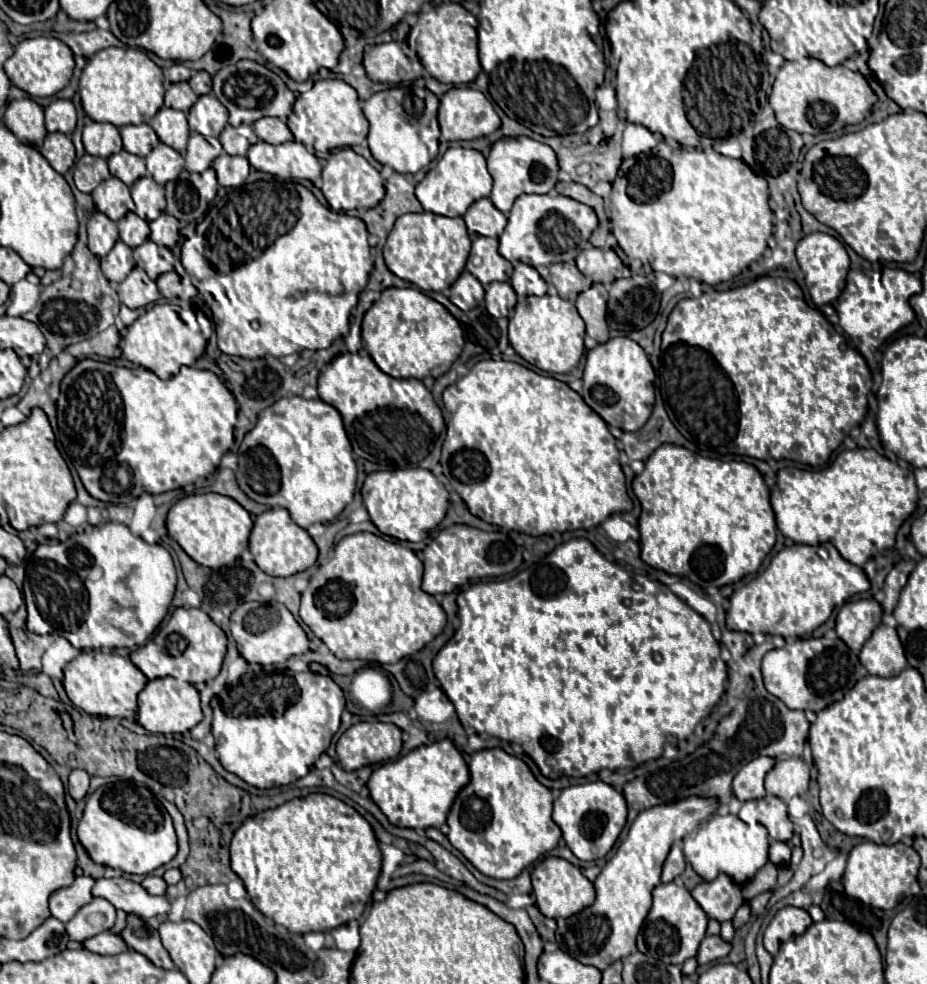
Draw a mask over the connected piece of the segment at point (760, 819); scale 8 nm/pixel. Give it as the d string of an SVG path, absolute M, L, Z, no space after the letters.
M765 795L763 799L755 801L745 801L739 819L745 823L763 823L771 835L771 839L777 841L789 841L793 837L793 823L787 815L787 805L775 797L775 795Z

